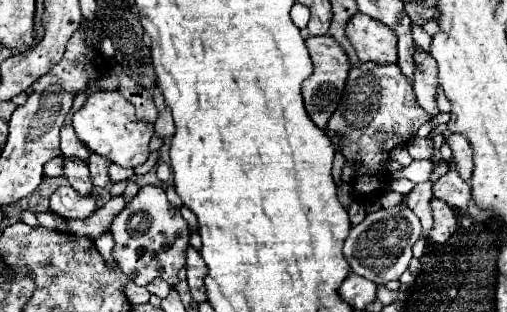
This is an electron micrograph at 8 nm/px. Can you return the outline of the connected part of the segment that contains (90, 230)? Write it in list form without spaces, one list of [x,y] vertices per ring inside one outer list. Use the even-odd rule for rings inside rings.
[[[113,197],[97,213],[93,213],[91,217],[67,221],[69,223],[69,231],[73,235],[83,235],[83,237],[97,239],[97,237],[101,237],[103,233],[107,233],[111,229],[111,221],[119,213],[119,209],[123,209],[123,205],[125,205],[123,197]]]

